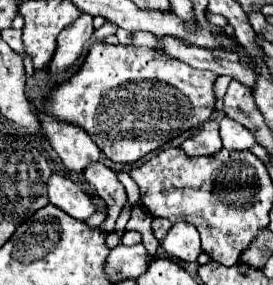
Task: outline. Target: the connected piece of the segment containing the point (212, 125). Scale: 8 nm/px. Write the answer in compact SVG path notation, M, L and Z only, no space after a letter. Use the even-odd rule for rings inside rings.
M207 120L203 124L203 128L199 130L199 134L187 138L181 144L181 150L189 156L213 156L221 150L221 138L219 138L219 122L217 120Z

